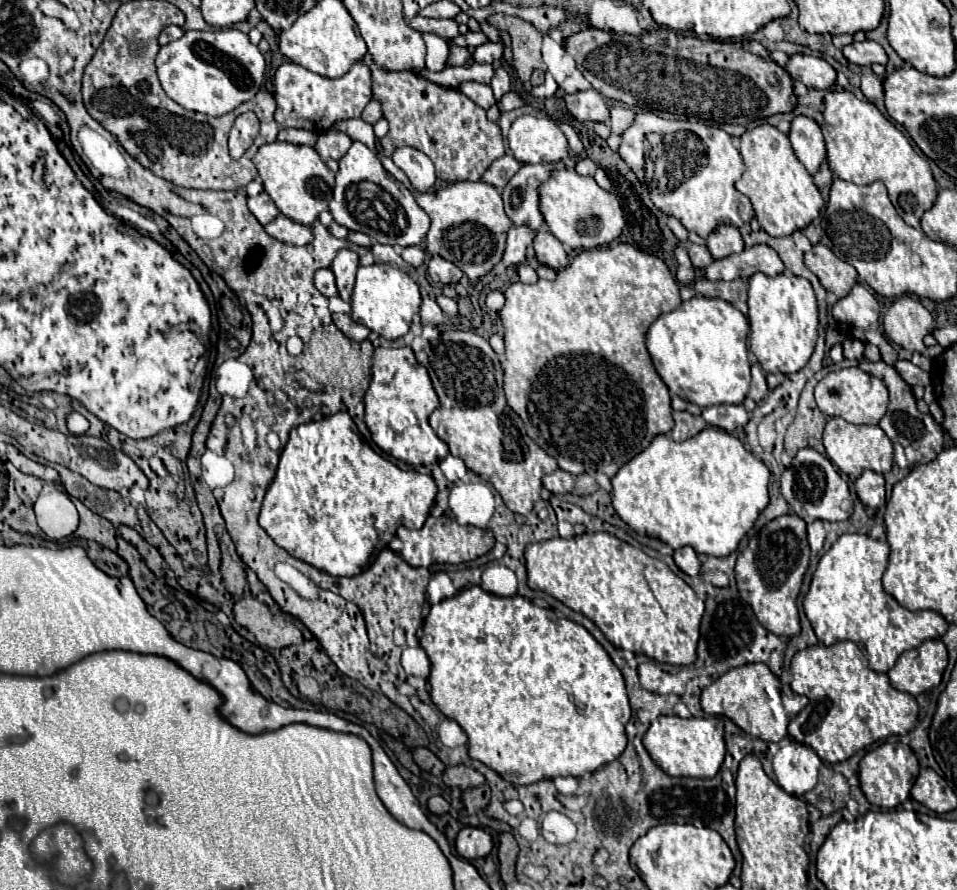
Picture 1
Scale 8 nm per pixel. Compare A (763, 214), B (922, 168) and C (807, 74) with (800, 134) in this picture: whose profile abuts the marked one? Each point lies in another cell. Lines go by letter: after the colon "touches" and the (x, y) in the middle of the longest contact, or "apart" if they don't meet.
A: touches (797, 157)
B: touches (823, 140)
C: apart

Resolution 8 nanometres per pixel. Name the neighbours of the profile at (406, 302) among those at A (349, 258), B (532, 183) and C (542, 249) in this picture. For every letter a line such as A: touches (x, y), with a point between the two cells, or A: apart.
A: touches (354, 283)
B: apart
C: apart

